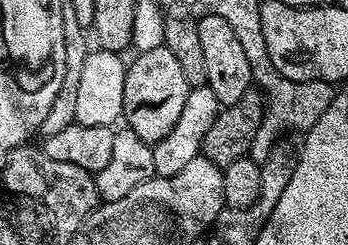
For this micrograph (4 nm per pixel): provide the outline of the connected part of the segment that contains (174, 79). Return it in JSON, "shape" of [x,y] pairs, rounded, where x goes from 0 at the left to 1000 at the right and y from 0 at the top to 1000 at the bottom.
{"shape":[[[468,180],[440,192],[440,208],[397,220],[385,241],[388,253],[365,265],[359,306],[351,490],[362,522],[405,551],[405,567],[443,584],[474,567],[474,551],[497,535],[555,351],[532,322],[532,290],[520,290],[520,257],[509,257],[497,208],[477,200]]]}

